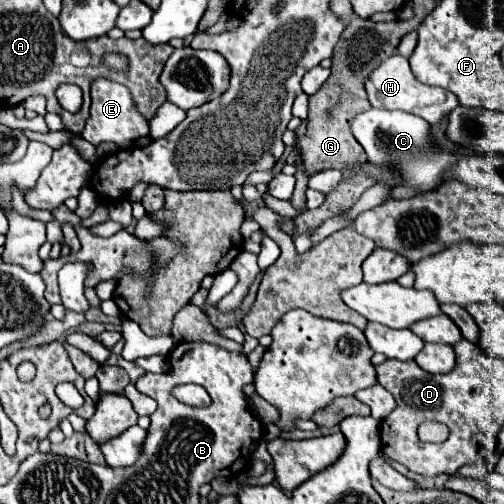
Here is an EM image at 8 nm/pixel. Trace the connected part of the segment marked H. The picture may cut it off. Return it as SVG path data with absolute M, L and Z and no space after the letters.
M395 54L385 58L373 72L371 76L365 80L365 90L367 90L367 100L373 108L385 108L385 110L403 110L409 114L415 114L423 120L427 120L429 124L437 124L441 122L441 118L445 114L449 114L457 104L457 98L453 96L453 92L445 90L445 88L437 88L437 86L427 86L421 84L411 68L407 58Z

